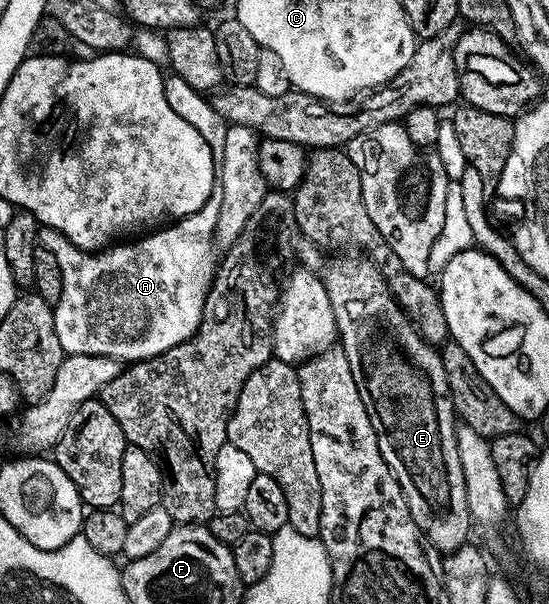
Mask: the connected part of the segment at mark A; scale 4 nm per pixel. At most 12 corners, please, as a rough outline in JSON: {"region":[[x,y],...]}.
{"region":[[216,188],[126,243],[39,245],[64,354],[148,361],[203,322]]}

